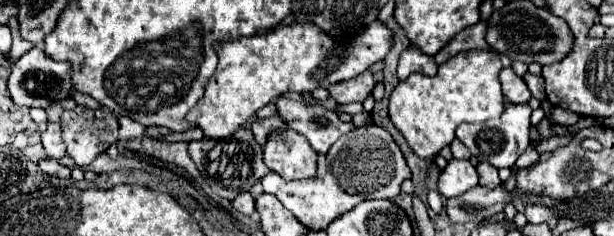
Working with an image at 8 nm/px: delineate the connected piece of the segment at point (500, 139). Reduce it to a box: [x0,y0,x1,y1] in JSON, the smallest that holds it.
[457,105,531,167]

